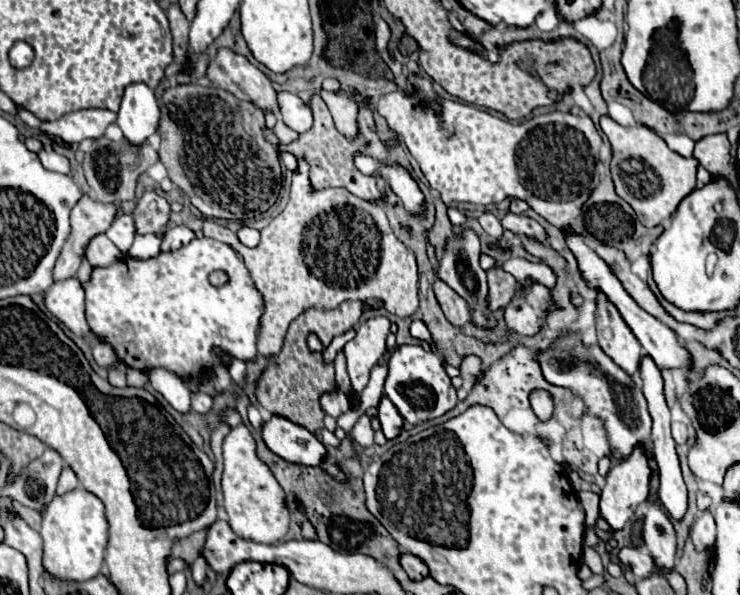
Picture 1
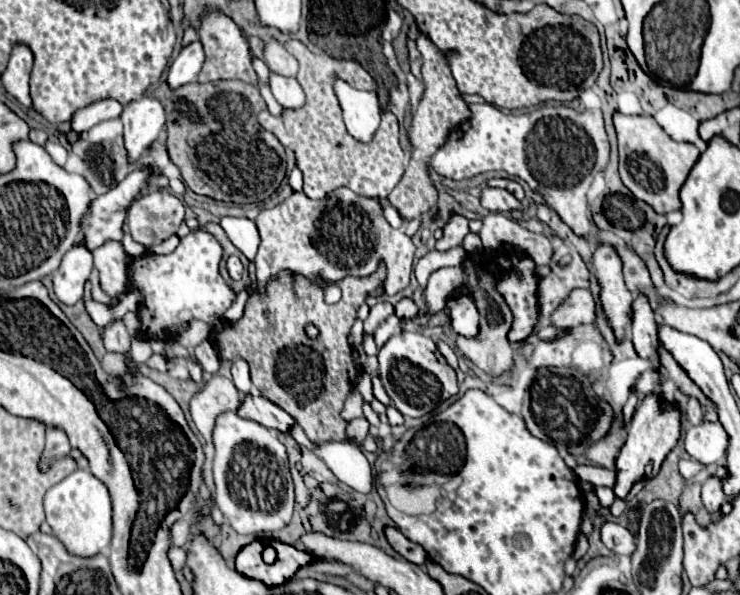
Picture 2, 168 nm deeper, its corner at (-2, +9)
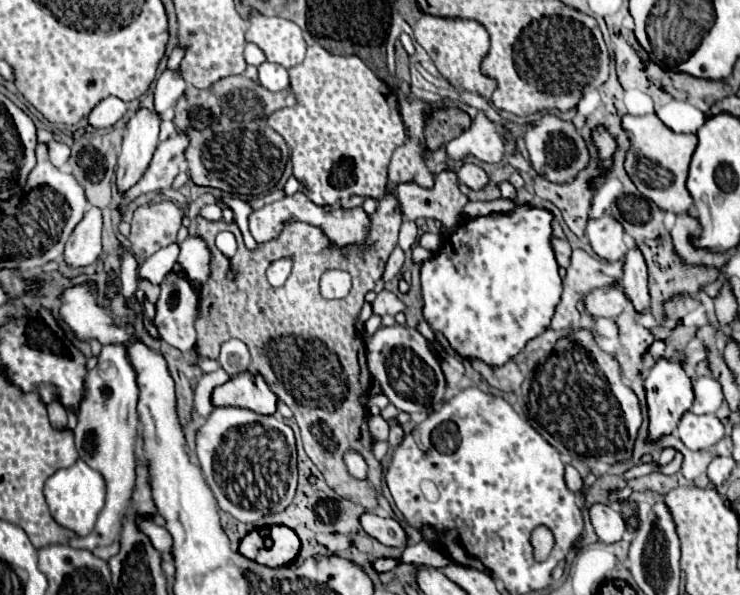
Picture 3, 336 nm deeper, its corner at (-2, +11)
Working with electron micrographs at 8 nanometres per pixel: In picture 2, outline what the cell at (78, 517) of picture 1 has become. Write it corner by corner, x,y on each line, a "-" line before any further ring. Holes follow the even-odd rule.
77,469
45,493
45,513
53,535
79,557
107,551
111,543
111,499
107,487
87,469

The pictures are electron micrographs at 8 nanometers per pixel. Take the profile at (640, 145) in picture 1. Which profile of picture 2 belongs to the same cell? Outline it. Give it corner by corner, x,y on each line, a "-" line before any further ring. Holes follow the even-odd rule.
615,113
613,123
619,137
619,175
623,185
661,215
681,209
679,189
685,183
691,167
697,163
699,149
693,143
673,141
649,115
631,117

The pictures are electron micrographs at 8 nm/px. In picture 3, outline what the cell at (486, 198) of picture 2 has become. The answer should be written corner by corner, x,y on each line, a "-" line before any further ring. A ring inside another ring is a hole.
465,163
457,175
459,175
459,181
463,181
473,191
481,191
489,185
489,177
485,175
485,171
475,165
469,165
469,163

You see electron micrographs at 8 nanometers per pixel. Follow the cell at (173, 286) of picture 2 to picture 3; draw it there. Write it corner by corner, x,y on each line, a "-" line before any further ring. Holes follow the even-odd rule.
187,237
179,243
179,249
177,263
181,265
181,273
187,281
195,283
195,291
199,293
211,277
211,251
201,237

